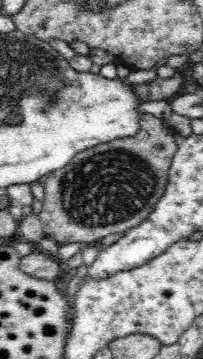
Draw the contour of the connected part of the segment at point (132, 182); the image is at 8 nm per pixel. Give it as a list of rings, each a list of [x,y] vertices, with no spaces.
[[[140,113],[140,129],[134,137],[114,139],[76,153],[68,165],[48,173],[44,181],[45,196],[40,203],[43,234],[56,244],[91,243],[113,235],[124,235],[140,225],[160,201],[168,183],[168,169],[178,147],[178,137],[168,123],[150,113]]]

